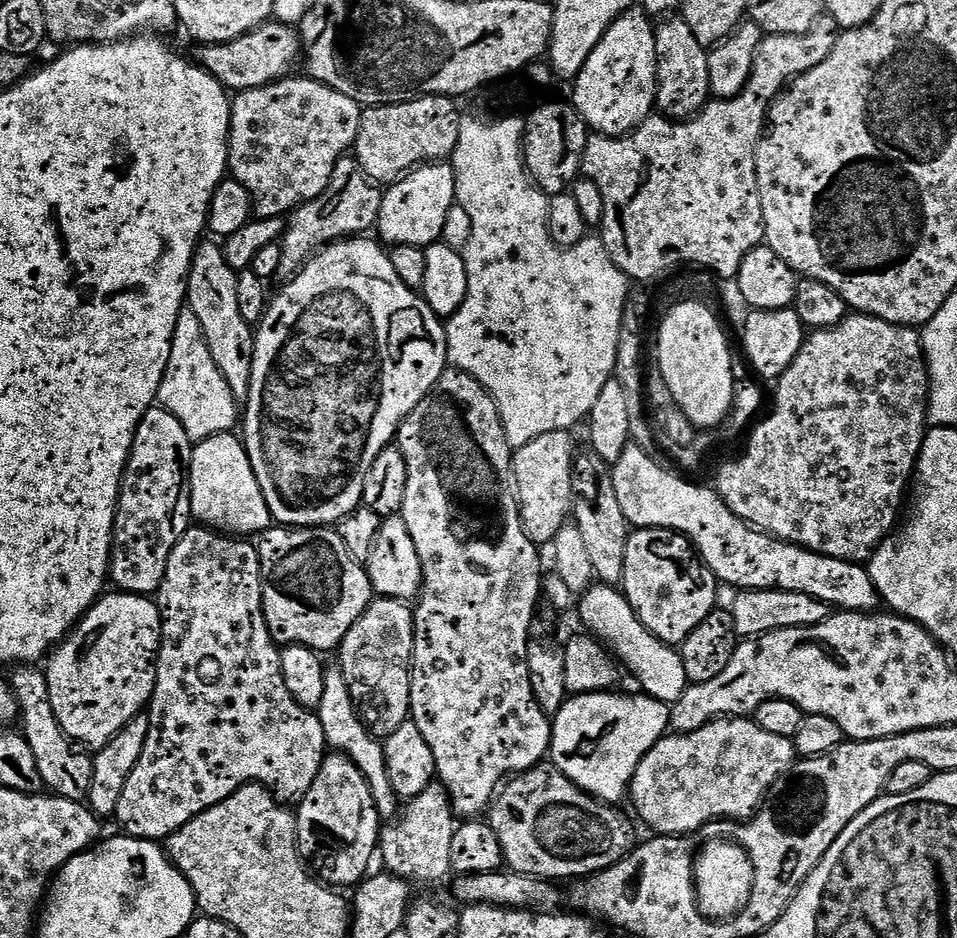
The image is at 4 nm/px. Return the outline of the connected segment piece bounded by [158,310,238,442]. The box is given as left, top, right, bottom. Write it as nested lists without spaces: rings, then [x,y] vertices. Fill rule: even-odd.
[[[185,310],[178,314],[170,346],[170,362],[162,378],[158,404],[174,414],[178,422],[182,422],[182,430],[186,430],[188,439],[193,442],[232,432],[235,424],[237,427],[236,395],[230,386],[226,386],[226,378],[222,378],[218,366],[214,366],[214,358],[210,358],[210,346],[206,346],[206,338],[202,334],[202,325],[193,312]]]

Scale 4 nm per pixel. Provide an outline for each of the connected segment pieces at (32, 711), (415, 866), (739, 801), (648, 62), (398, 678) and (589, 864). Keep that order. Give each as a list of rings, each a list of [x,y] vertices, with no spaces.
[[[20,666],[10,676],[12,693],[16,696],[18,720],[24,728],[22,735],[33,750],[37,772],[41,776],[43,787],[49,793],[67,800],[87,801],[91,788],[92,759],[87,751],[81,750],[62,730],[54,710],[50,706],[48,677],[36,666]]]
[[[434,782],[422,794],[418,794],[407,801],[399,809],[395,818],[389,819],[380,829],[380,843],[378,845],[379,859],[384,859],[384,864],[389,873],[399,876],[409,882],[415,880],[444,880],[452,872],[450,862],[450,842],[454,842],[454,834],[458,827],[458,817],[452,811],[452,802],[448,799],[448,792],[444,785]]]
[[[717,718],[698,730],[665,734],[638,762],[632,775],[630,800],[636,812],[652,827],[651,831],[665,836],[687,836],[704,824],[718,818],[751,819],[763,805],[766,792],[781,776],[787,775],[798,753],[791,737],[766,734],[752,718]]]
[[[629,10],[610,25],[602,42],[598,42],[590,58],[586,58],[586,66],[582,66],[575,78],[576,89],[573,90],[570,100],[593,133],[601,136],[627,136],[653,115],[656,108],[655,38],[653,21],[643,11]]]
[[[387,598],[373,599],[367,610],[350,626],[346,638],[338,649],[338,667],[346,678],[346,686],[350,690],[350,698],[356,704],[364,725],[372,729],[373,736],[387,738],[398,730],[398,726],[410,720],[410,682],[412,681],[412,645],[414,644],[414,612],[405,601]]]
[[[541,762],[528,772],[513,775],[497,791],[490,805],[490,823],[504,851],[504,863],[511,871],[557,882],[567,876],[587,878],[602,872],[632,851],[638,837],[632,833],[631,822],[620,810],[582,791],[573,780],[566,778],[566,774],[552,767],[551,763]]]

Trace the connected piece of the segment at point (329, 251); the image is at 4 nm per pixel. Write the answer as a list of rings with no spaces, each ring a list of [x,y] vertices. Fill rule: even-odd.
[[[349,238],[338,240],[329,244],[327,248],[321,248],[307,264],[304,269],[290,281],[283,285],[280,293],[275,293],[274,299],[269,303],[268,311],[265,312],[263,320],[255,329],[254,335],[256,345],[254,346],[254,358],[252,359],[252,373],[250,374],[250,388],[248,398],[242,408],[242,439],[244,449],[250,460],[250,466],[258,480],[258,486],[266,500],[266,506],[270,510],[273,521],[280,526],[291,526],[294,528],[319,528],[321,526],[336,526],[348,516],[353,510],[361,507],[362,486],[366,482],[366,474],[370,466],[374,466],[374,458],[382,454],[382,450],[397,439],[398,429],[404,423],[404,419],[426,398],[432,391],[432,387],[438,382],[438,378],[444,373],[448,363],[448,343],[444,333],[445,325],[441,317],[430,310],[430,306],[424,301],[423,295],[417,289],[406,286],[402,278],[398,278],[394,266],[390,262],[388,252],[375,239],[372,238]],[[270,366],[268,374],[288,374],[292,372],[296,376],[296,384],[284,384],[288,388],[288,398],[262,398],[260,404],[260,392],[264,384],[266,370]]]

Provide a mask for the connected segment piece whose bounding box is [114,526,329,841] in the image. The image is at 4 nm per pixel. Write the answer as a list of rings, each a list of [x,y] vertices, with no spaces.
[[[203,526],[189,527],[184,537],[174,546],[170,558],[166,562],[166,574],[160,583],[160,589],[154,594],[154,599],[160,611],[160,651],[156,653],[156,685],[150,701],[149,733],[146,734],[145,745],[142,746],[141,757],[130,770],[125,780],[124,792],[118,798],[114,820],[121,824],[127,835],[137,840],[159,841],[160,824],[165,824],[168,830],[183,826],[187,820],[193,820],[207,808],[214,807],[218,802],[232,796],[244,784],[262,784],[277,800],[281,802],[298,802],[314,786],[314,778],[318,778],[318,770],[329,751],[326,734],[322,734],[322,722],[319,715],[311,708],[303,708],[286,690],[286,682],[282,678],[280,665],[281,649],[278,647],[262,615],[260,607],[260,553],[255,543],[244,538],[233,538],[227,534],[211,531]]]

